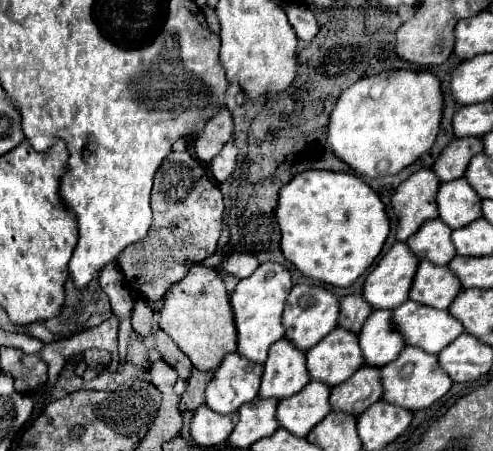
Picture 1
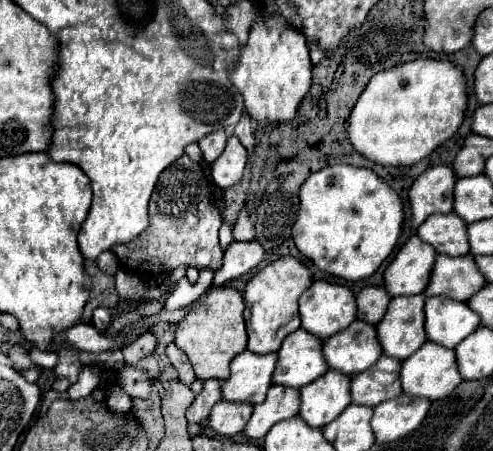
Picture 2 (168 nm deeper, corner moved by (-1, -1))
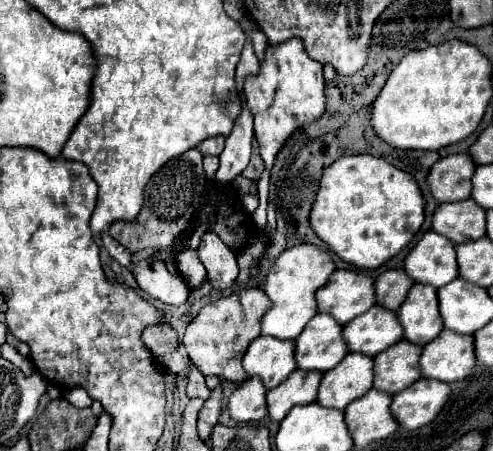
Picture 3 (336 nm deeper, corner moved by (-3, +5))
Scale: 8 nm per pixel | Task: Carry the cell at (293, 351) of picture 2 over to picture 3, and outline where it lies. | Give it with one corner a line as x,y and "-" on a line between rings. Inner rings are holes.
316,314
300,338
296,338
296,362
300,370
332,370
344,356
348,346
342,338
342,326
330,314

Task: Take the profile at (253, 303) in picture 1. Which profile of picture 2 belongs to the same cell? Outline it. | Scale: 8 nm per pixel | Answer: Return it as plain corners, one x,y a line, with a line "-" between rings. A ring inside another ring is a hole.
284,256
272,264
266,264
244,290
244,320
248,332
248,350
254,354
276,352
282,340
300,328
298,320
298,298
312,284
310,270
294,256

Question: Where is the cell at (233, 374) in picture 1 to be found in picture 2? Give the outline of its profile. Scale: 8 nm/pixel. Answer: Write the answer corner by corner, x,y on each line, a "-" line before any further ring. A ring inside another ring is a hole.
250,350
240,352
230,362
230,378
222,384
222,400
236,404
258,404
266,398
270,372
274,372
276,354
254,356

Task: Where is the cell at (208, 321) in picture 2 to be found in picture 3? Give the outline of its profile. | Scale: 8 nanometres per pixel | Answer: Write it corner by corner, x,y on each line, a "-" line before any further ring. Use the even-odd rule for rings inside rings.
242,288
232,296
220,298
210,306
204,306
200,314
188,324
182,338
192,364
204,376
214,374
222,380
242,384
248,378
242,368
242,356
250,342
260,336
260,320
270,306
272,302
260,288

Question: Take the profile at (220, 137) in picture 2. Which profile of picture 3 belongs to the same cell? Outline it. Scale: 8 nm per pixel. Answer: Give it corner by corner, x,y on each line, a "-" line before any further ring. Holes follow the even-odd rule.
212,136
208,140
204,140
198,150
204,154
204,156
218,156
222,150
224,150
224,136

